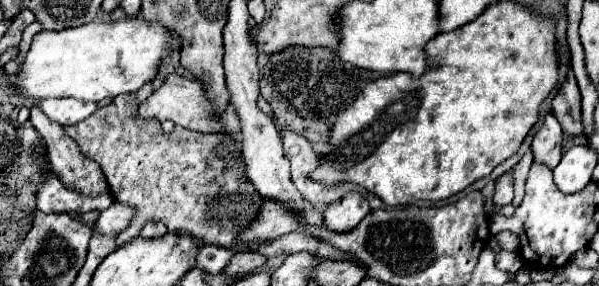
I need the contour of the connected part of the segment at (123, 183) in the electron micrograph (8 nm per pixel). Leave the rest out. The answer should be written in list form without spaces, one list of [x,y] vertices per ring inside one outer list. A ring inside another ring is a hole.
[[[151,82],[139,88],[135,94],[125,94],[113,98],[111,104],[95,110],[87,120],[65,128],[65,134],[71,136],[81,152],[95,160],[111,188],[111,194],[117,202],[127,204],[135,208],[135,216],[131,218],[131,224],[127,230],[121,230],[115,236],[115,244],[121,246],[129,242],[131,238],[139,236],[139,230],[143,228],[145,222],[149,220],[163,220],[169,230],[179,230],[187,232],[193,238],[201,240],[203,244],[213,244],[213,246],[233,246],[239,242],[239,236],[245,228],[249,228],[251,222],[257,220],[265,198],[255,192],[255,186],[247,178],[247,168],[243,164],[243,154],[241,154],[241,144],[227,134],[203,134],[187,128],[175,126],[173,132],[163,132],[159,120],[143,120],[139,116],[139,104],[151,94]],[[217,146],[227,148],[225,156],[215,156]]]

